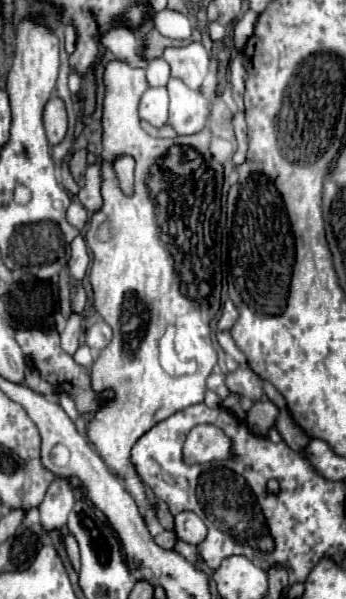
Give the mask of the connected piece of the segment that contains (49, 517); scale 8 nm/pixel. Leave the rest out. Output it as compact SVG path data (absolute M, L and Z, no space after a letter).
M69 478L55 480L49 486L47 496L39 506L41 526L47 532L61 530L67 524L67 516L73 510L73 506L75 506L75 498L73 498L73 492L69 488Z

